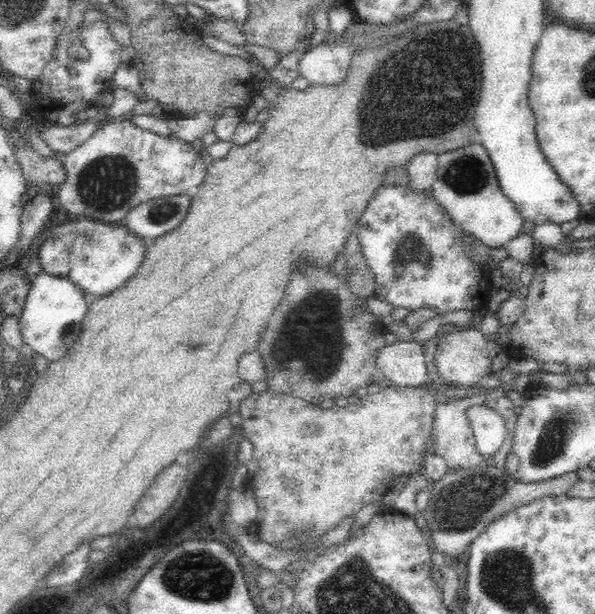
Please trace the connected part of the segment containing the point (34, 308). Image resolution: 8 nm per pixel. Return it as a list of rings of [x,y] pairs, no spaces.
[[[43,270],[36,274],[19,319],[19,331],[24,343],[48,361],[58,361],[60,357],[64,357],[80,335],[82,322],[88,311],[86,296],[86,292],[82,292],[82,288],[68,277],[58,277]]]

